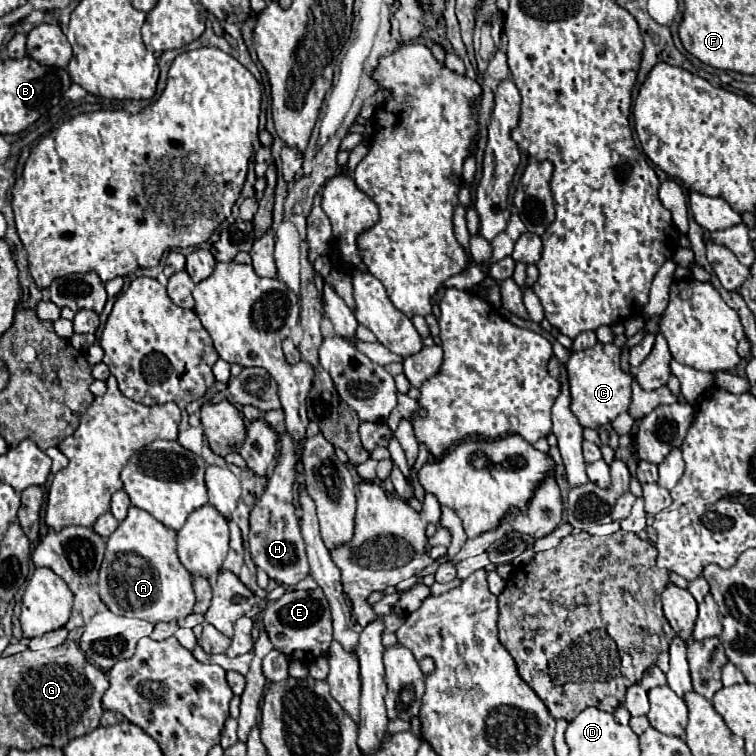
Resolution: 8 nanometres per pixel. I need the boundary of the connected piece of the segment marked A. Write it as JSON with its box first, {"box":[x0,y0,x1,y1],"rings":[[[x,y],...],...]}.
{"box":[99,506,193,624],"rings":[[[131,506],[123,522],[107,540],[99,570],[99,596],[113,614],[143,618],[151,624],[185,618],[193,612],[193,576],[177,556],[177,532],[163,526],[149,512]]]}

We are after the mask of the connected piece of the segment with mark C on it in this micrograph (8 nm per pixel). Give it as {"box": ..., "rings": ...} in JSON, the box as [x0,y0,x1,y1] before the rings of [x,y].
{"box":[567,342,631,428],"rings":[[[597,342],[593,348],[573,352],[567,362],[569,390],[571,390],[571,412],[581,426],[601,428],[609,420],[615,420],[621,412],[627,412],[631,402],[631,376],[619,366],[621,350],[615,344]]]}

